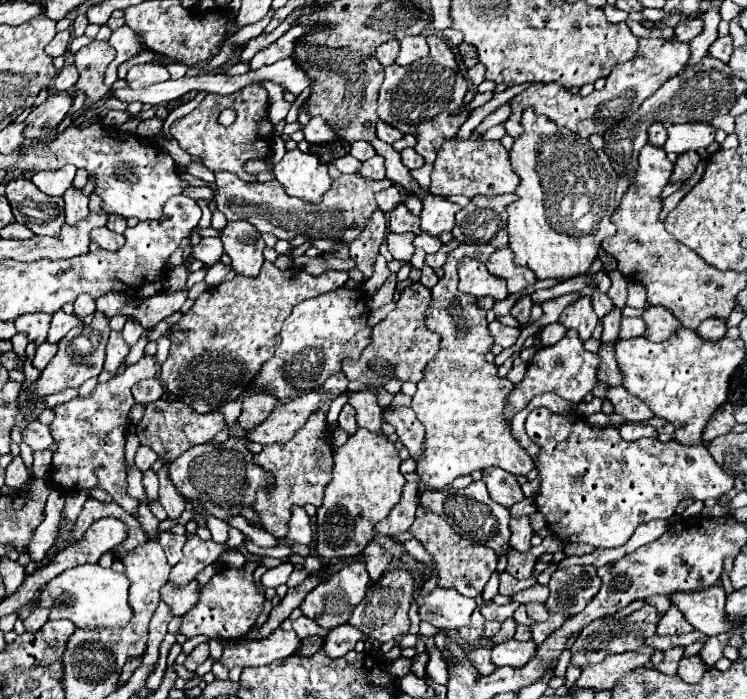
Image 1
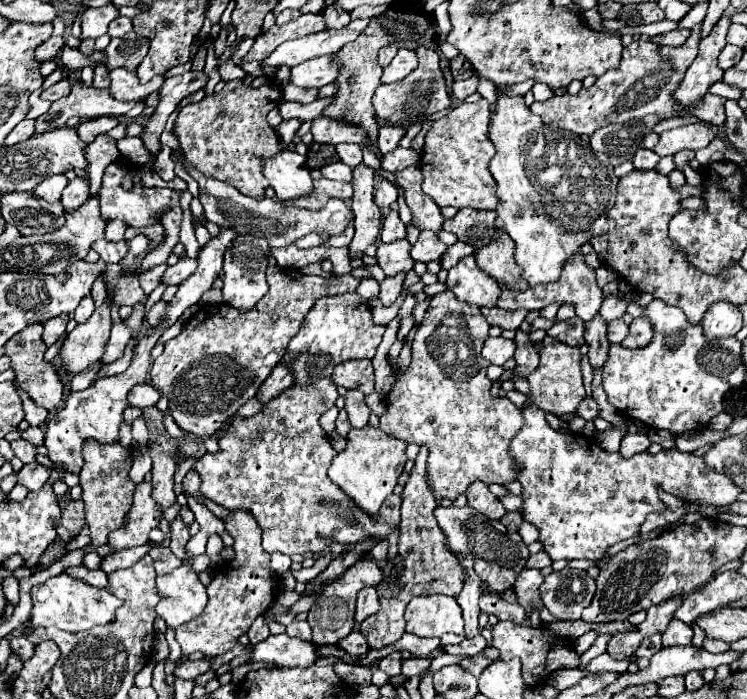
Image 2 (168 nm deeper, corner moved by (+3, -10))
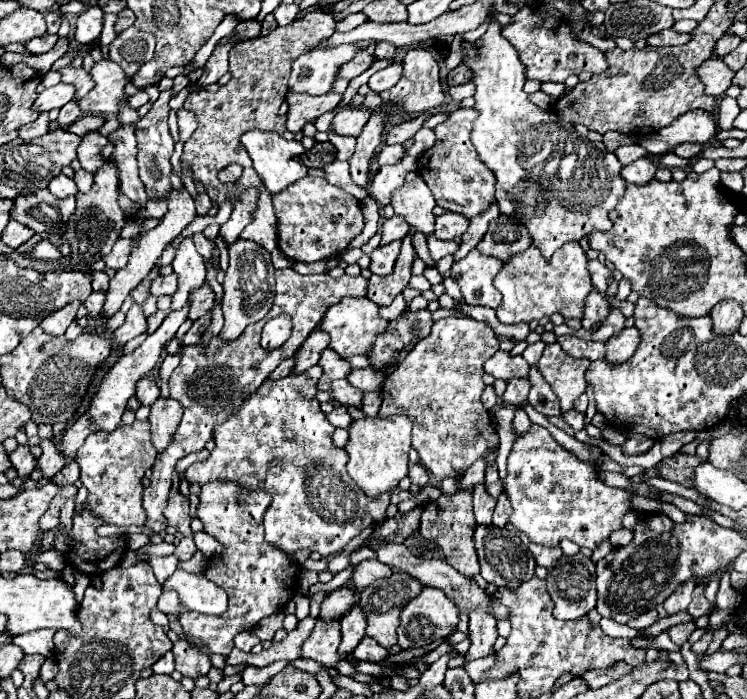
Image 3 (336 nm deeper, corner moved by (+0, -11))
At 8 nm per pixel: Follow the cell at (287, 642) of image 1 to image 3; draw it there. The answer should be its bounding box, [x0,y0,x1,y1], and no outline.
[300,622,342,666]

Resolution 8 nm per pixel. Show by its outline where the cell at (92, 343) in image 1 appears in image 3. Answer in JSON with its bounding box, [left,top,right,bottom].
[102,190,196,320]

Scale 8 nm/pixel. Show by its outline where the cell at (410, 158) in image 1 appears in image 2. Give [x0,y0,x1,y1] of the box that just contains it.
[381,147,419,173]

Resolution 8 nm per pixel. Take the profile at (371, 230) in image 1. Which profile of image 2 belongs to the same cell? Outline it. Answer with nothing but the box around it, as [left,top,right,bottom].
[349,163,381,257]

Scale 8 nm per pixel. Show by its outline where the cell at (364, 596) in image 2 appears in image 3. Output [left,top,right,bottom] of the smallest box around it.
[340,604,366,658]

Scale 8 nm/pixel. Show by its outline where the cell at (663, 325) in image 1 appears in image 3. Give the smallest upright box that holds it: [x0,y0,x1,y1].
[606,326,640,362]

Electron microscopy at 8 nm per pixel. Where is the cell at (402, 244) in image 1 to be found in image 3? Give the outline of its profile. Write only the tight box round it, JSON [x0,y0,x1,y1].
[370,240,402,276]

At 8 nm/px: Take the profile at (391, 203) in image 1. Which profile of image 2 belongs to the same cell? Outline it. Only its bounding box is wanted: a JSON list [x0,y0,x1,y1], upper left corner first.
[375,179,399,211]

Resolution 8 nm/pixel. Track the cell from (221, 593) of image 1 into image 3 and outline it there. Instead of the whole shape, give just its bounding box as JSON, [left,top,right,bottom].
[180,482,296,656]

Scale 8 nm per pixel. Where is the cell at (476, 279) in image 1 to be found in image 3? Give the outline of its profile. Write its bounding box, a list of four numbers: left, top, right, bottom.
[452,250,502,308]

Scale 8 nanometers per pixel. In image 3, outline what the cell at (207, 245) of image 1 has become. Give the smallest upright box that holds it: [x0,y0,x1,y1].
[150,274,178,296]

